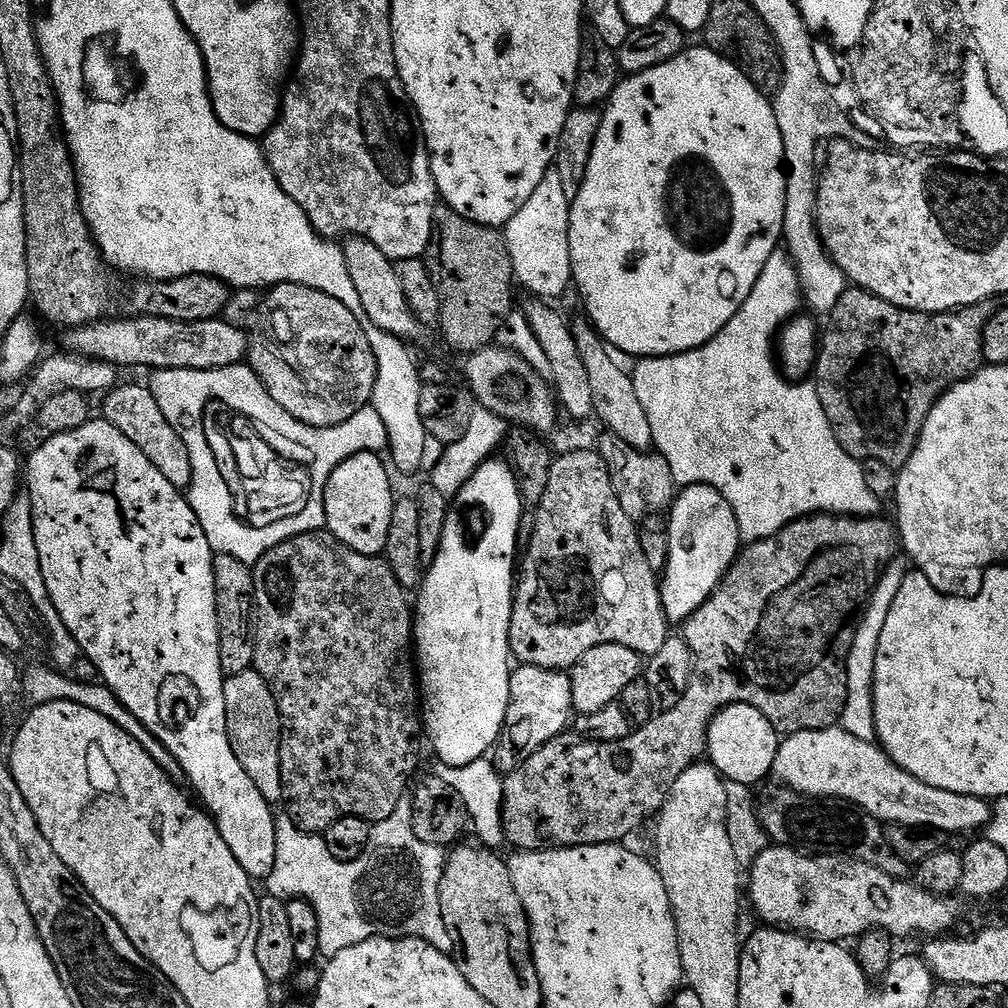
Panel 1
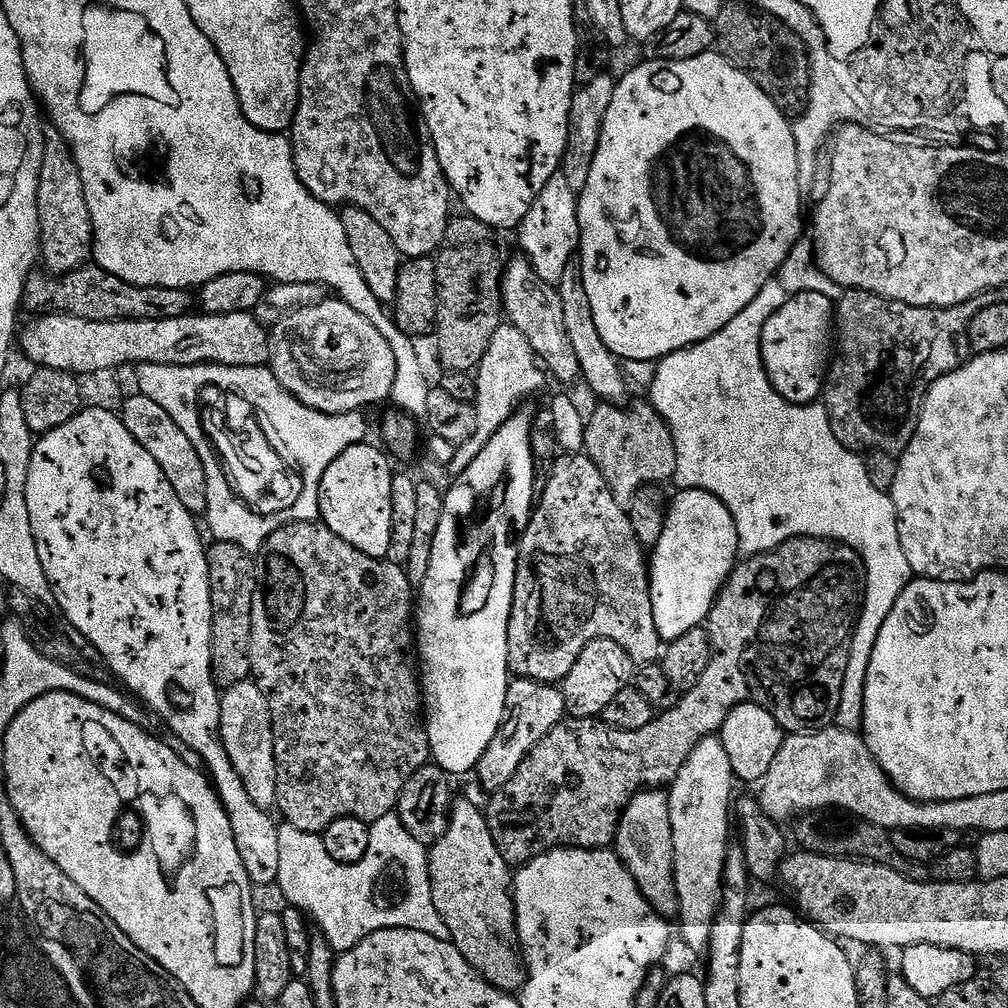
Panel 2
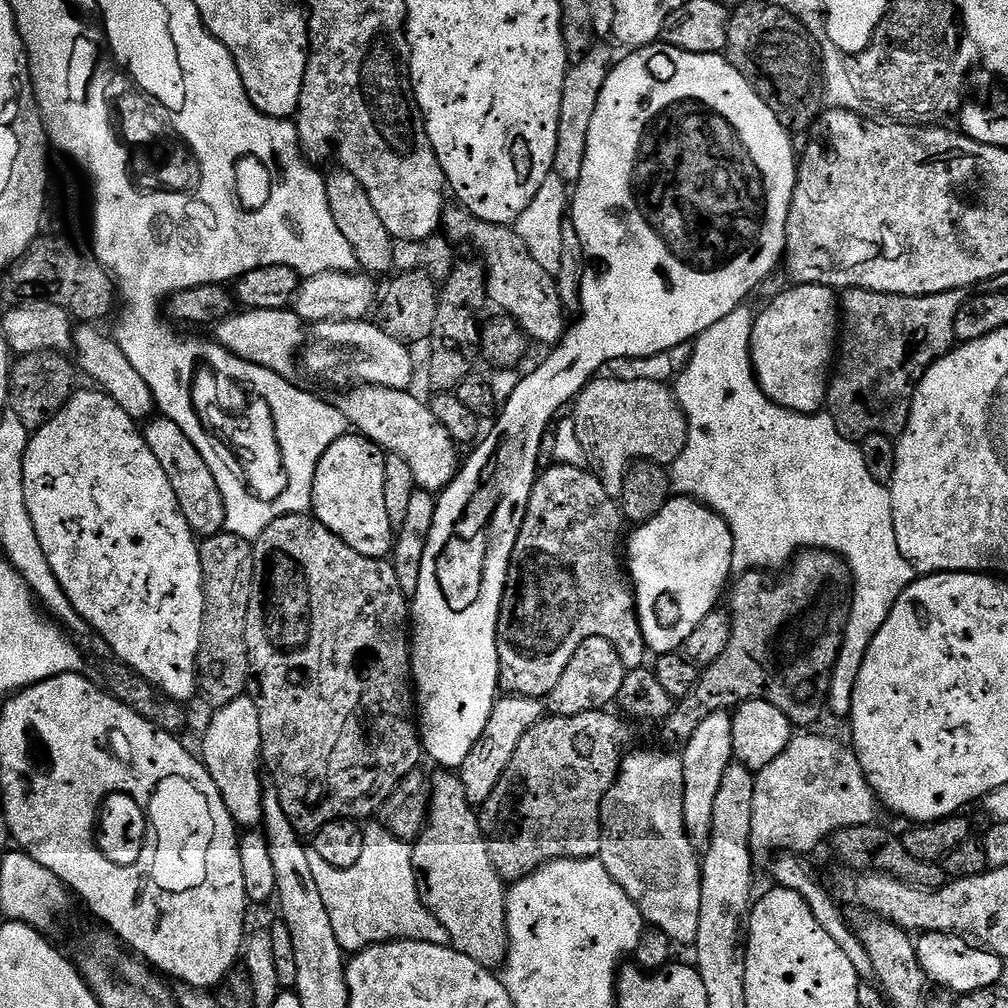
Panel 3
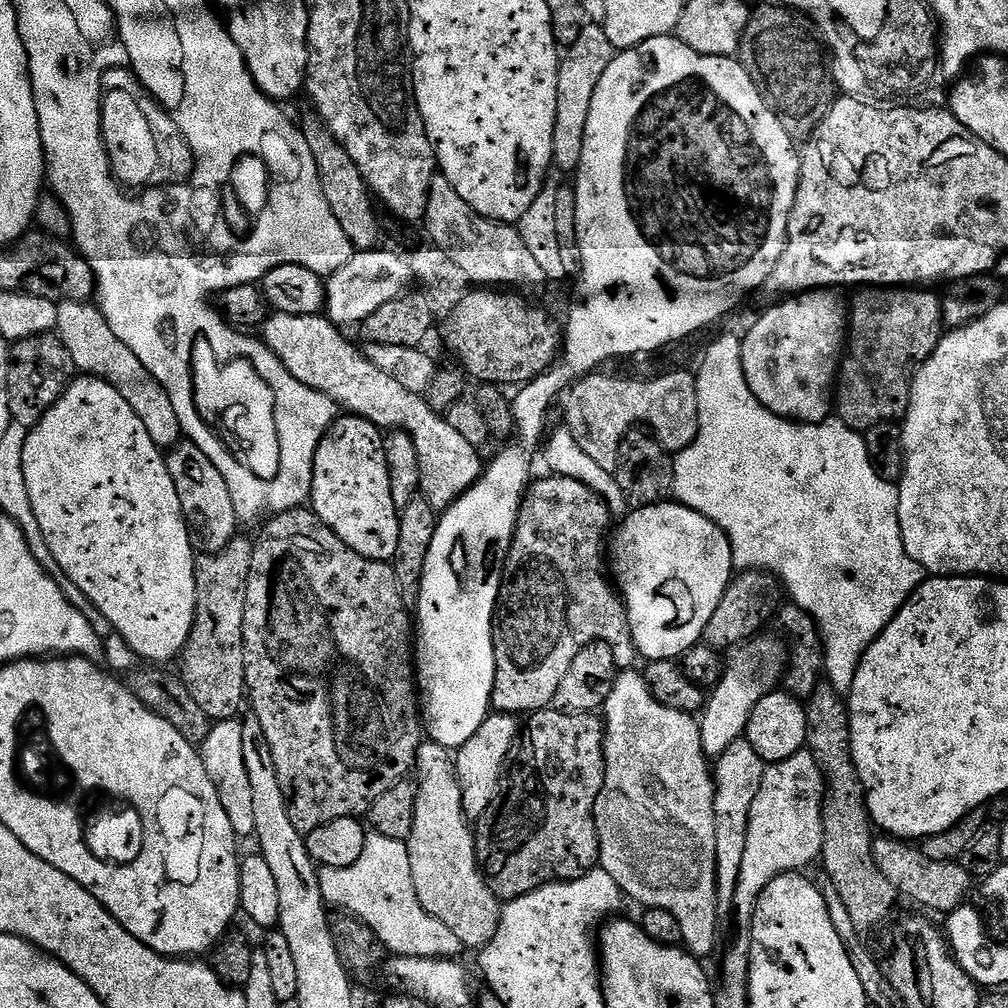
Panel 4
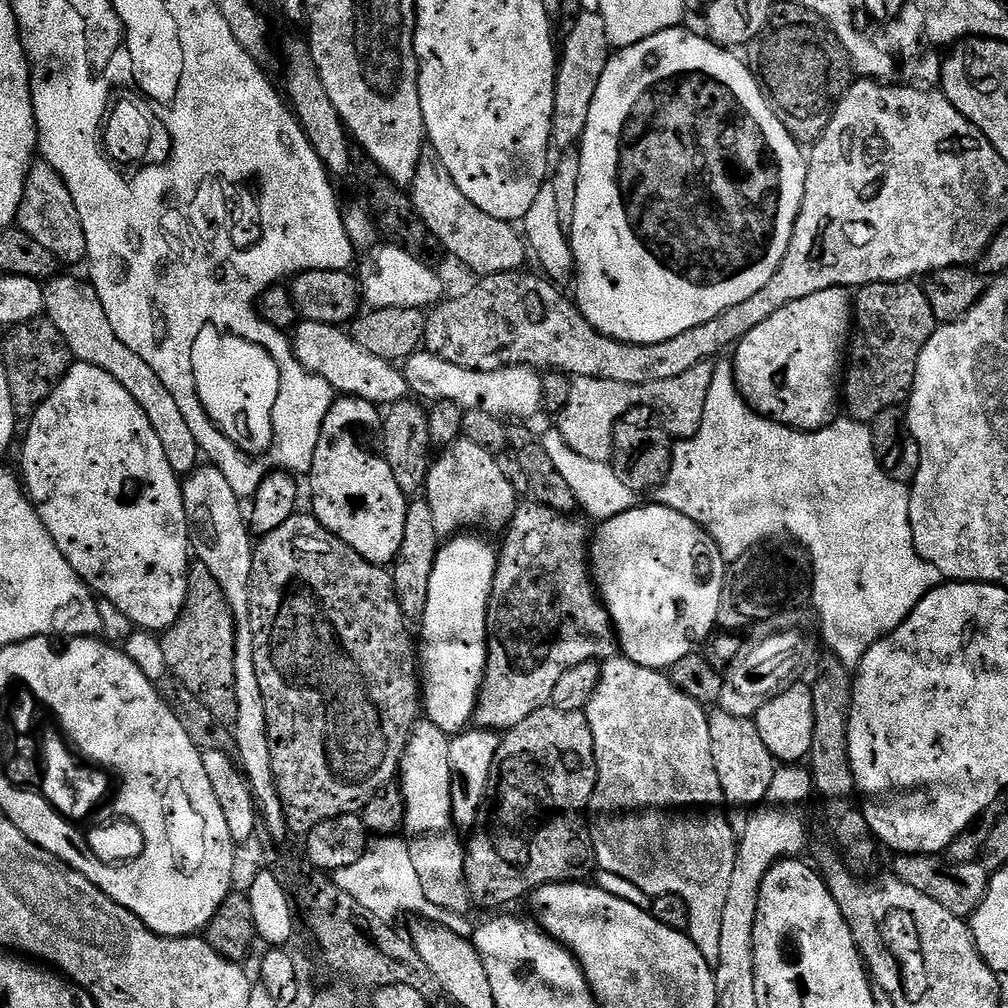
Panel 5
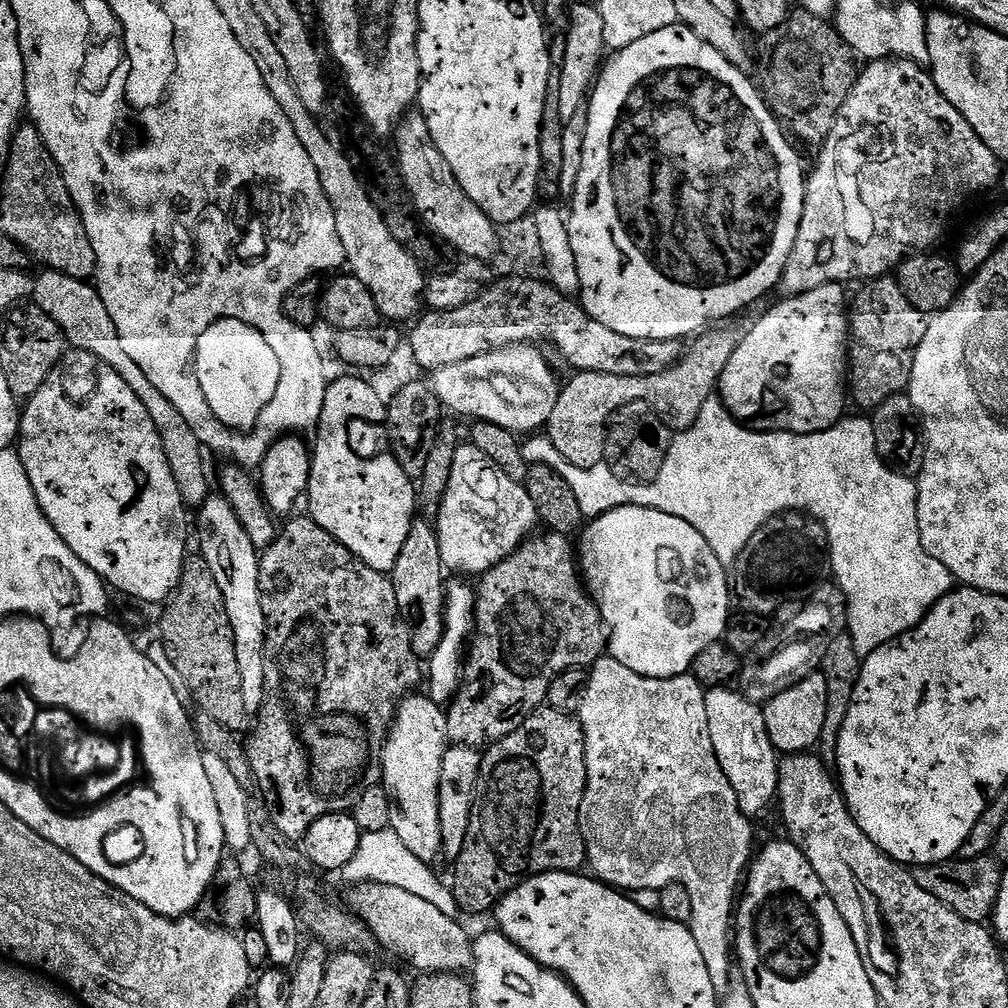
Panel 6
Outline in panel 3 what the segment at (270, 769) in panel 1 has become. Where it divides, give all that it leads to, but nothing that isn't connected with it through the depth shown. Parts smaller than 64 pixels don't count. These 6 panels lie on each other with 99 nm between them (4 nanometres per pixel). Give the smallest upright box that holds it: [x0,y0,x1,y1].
[199,694,266,830]

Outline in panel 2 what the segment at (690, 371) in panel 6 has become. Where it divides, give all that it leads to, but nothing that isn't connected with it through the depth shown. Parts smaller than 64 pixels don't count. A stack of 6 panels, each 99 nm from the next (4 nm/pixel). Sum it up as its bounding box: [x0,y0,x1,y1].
[583,403,678,509]

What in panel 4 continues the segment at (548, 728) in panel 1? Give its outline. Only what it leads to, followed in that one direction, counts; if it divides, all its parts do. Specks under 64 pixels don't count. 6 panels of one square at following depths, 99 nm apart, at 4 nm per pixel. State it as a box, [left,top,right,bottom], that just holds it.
[455,712,521,821]

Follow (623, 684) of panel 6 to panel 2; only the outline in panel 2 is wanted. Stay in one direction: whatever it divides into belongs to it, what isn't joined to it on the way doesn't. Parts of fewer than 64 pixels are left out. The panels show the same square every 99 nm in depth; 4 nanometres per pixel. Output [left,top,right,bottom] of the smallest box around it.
[614,790,680,918]

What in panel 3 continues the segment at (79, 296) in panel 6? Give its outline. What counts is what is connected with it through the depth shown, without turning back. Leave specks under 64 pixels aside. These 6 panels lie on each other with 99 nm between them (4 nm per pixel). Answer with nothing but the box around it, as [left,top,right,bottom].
[74,322,157,422]

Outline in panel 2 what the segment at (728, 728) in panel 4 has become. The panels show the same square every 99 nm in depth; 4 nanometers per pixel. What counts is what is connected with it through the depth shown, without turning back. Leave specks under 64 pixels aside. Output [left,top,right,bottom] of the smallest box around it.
[668,735,734,954]

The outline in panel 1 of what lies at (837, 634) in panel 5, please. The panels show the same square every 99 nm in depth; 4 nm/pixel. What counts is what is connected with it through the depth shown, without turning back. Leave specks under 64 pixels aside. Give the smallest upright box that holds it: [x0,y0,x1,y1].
[632,250,906,743]

